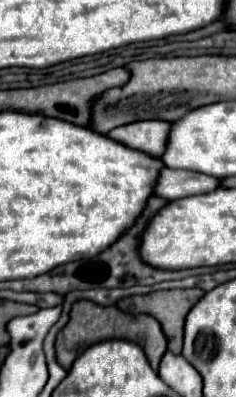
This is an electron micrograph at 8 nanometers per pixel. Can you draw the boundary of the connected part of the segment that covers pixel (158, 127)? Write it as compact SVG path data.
M143 120L143 122L133 122L127 126L113 128L107 136L125 144L125 146L143 150L151 156L161 156L167 148L169 132L171 132L171 122Z

